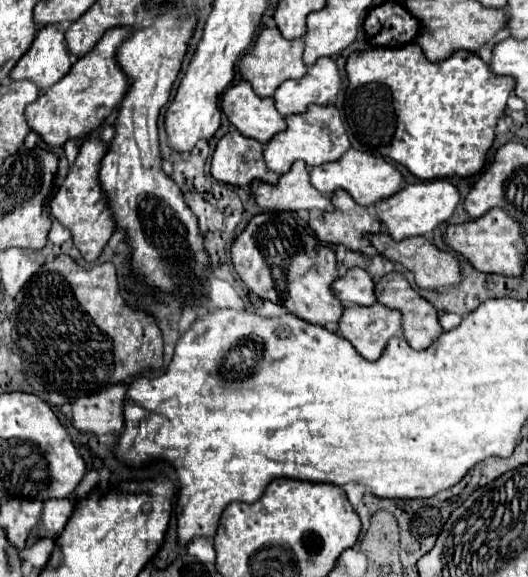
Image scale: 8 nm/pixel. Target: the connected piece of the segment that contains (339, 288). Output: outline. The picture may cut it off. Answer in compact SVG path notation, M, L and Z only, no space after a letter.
M361 267L349 269L343 277L339 277L333 283L333 293L343 301L343 303L353 303L353 305L373 305L377 301L375 297L375 283L369 277L369 273Z

